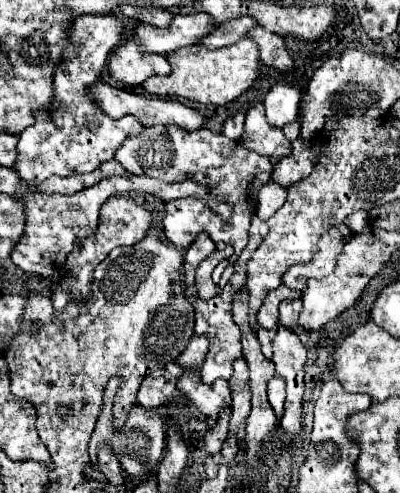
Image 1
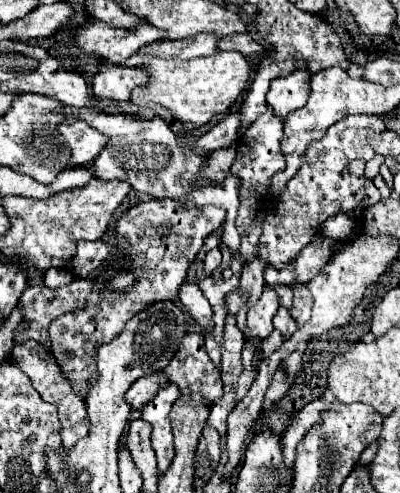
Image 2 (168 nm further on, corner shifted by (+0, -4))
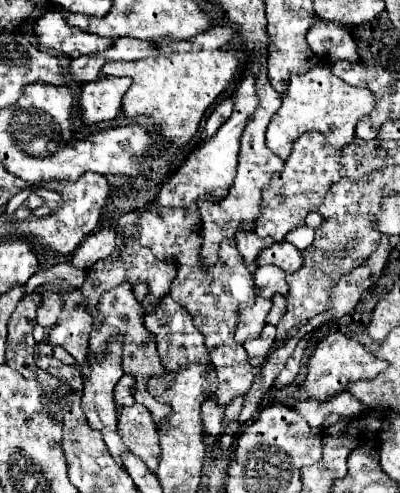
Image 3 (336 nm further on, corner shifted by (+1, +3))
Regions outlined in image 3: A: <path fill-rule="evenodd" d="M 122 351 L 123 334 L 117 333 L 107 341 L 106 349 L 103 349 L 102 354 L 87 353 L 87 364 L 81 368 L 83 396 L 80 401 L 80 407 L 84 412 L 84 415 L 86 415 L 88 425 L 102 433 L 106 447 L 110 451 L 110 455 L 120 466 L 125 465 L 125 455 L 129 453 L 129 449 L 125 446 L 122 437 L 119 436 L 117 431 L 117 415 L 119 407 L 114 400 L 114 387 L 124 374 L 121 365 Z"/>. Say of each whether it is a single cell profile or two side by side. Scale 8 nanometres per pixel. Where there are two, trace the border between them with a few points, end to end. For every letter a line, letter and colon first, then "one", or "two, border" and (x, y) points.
A: one

